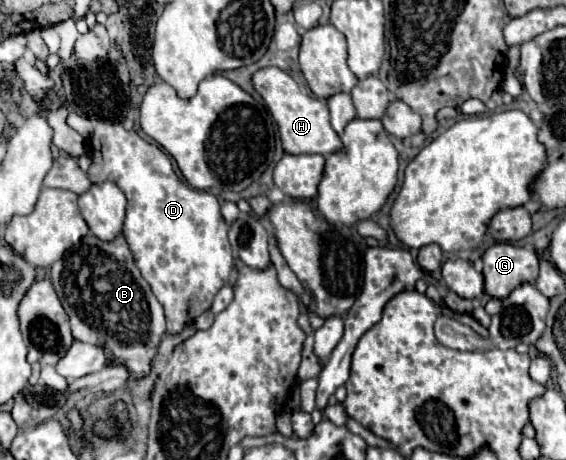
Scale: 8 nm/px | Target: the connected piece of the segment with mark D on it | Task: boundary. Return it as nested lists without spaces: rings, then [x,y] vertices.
[[[99,122],[89,136],[89,156],[91,166],[87,176],[93,184],[113,182],[121,188],[127,198],[127,218],[123,226],[123,236],[131,248],[135,266],[141,270],[143,278],[149,282],[157,300],[165,310],[167,334],[179,334],[189,322],[211,308],[213,296],[221,286],[229,282],[233,270],[231,244],[227,240],[229,224],[223,220],[219,202],[211,192],[195,190],[181,182],[175,174],[169,156],[155,144],[143,140],[135,130],[125,130],[115,122]]]

